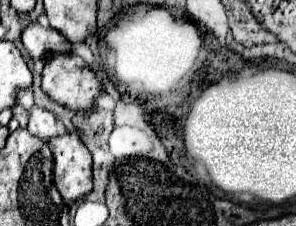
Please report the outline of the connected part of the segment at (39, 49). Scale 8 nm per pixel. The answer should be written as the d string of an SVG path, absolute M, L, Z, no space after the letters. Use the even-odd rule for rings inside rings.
M41 21L31 23L23 31L23 47L27 49L33 61L47 59L51 53L63 53L63 55L71 53L71 45L63 39L63 35L59 35L59 31Z

